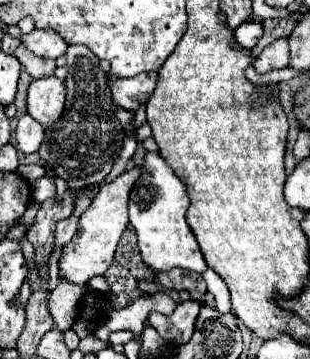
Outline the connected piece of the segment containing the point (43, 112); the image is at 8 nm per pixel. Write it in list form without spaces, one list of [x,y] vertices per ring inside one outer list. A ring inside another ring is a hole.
[[[57,76],[33,80],[27,94],[27,114],[33,116],[43,128],[49,128],[63,112],[65,84]]]

